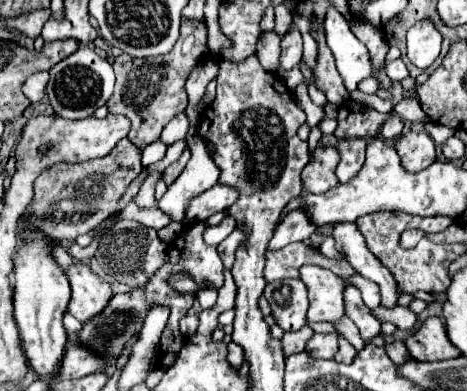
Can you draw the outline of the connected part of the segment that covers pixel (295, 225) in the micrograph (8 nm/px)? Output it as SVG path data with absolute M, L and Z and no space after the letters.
M292 210L284 220L282 224L274 230L274 238L270 240L270 250L280 250L284 248L286 244L292 244L292 242L302 242L302 240L308 240L312 234L314 234L316 226L310 226L310 220L306 216L306 210Z

